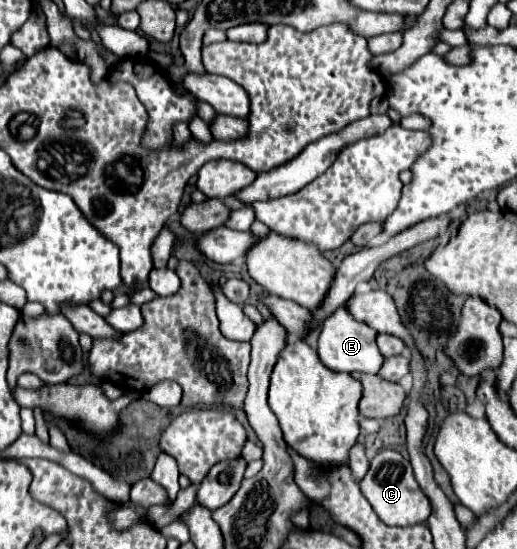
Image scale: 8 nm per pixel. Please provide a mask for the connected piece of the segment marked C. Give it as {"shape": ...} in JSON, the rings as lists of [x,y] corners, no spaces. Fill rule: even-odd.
{"shape":[[[383,448],[375,454],[369,472],[361,480],[361,492],[387,526],[415,526],[431,516],[431,500],[421,490],[413,476],[411,462],[405,460],[397,450]]]}

